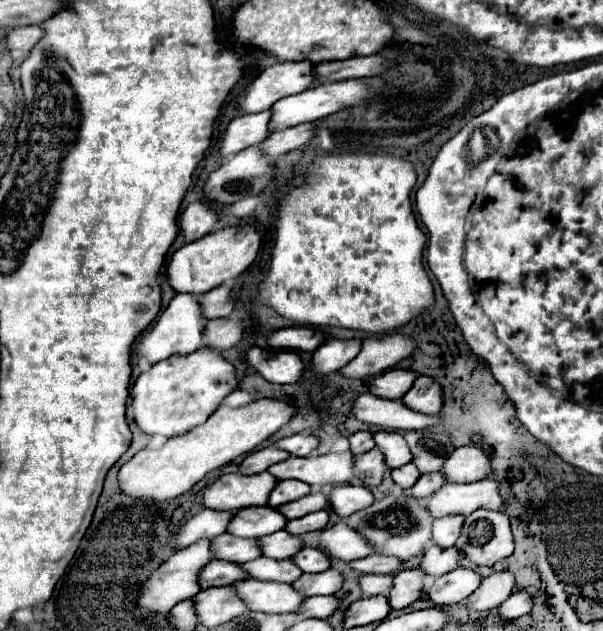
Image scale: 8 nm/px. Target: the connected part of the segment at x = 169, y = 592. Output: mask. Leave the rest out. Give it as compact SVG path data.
M199 540L193 546L175 552L167 562L163 562L163 566L159 566L159 570L155 570L155 574L151 574L151 578L147 578L147 582L141 584L139 598L135 600L135 604L149 614L167 614L181 600L195 596L199 592L197 574L213 558L209 542L211 540Z

